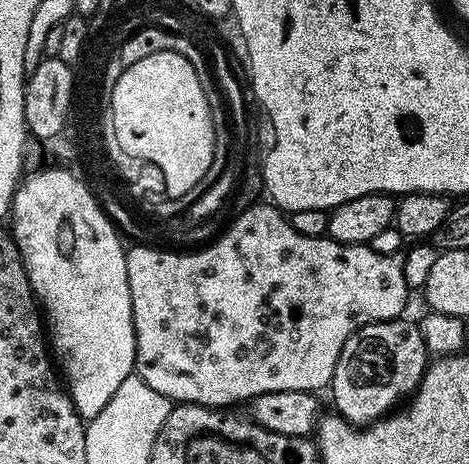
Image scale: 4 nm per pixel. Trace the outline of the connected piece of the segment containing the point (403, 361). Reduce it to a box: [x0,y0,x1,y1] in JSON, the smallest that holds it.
[331,319,431,426]

